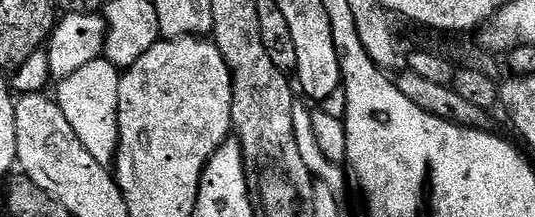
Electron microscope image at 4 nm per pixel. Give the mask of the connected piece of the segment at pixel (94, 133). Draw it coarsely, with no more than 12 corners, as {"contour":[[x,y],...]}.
{"contour":[[100,56],[56,85],[96,163],[118,155],[118,66]]}

